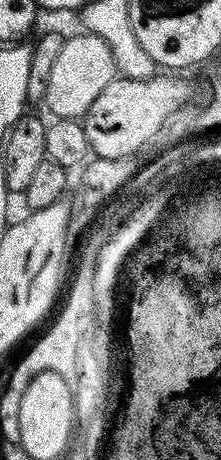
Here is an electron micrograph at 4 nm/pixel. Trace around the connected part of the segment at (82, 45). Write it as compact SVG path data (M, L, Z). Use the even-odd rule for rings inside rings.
M89 34L74 36L65 41L56 57L56 66L52 66L52 78L48 78L48 90L44 101L45 107L54 111L59 120L76 120L86 115L88 106L96 102L100 90L108 86L116 78L114 55L104 42L104 38L96 38Z

